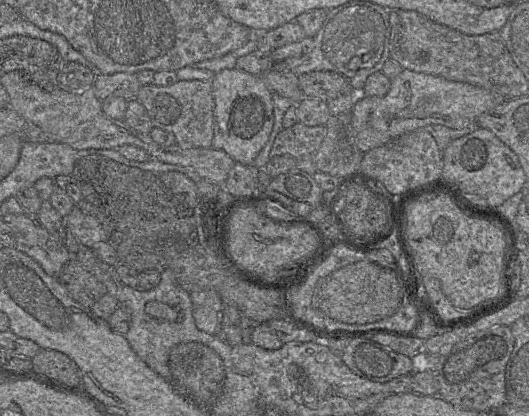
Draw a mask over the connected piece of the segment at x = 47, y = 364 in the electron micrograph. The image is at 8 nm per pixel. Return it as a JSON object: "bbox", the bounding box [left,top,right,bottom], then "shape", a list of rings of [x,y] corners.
{"bbox":[31,349,83,385],"shape":[[[40,349],[31,359],[31,364],[36,371],[58,379],[65,384],[83,385],[81,384],[79,368],[62,352],[51,349]]]}

